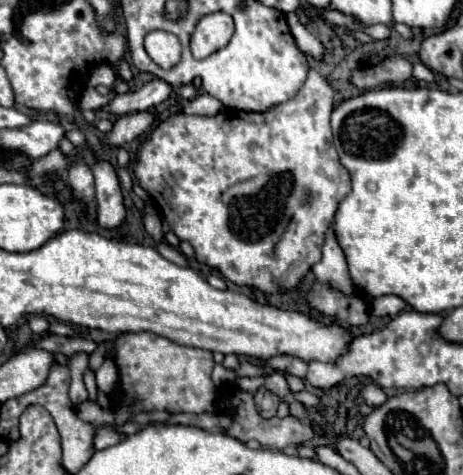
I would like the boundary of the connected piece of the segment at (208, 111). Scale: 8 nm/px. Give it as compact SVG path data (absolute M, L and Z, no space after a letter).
M202 93L194 99L190 99L186 105L182 105L182 113L186 115L200 115L200 117L208 117L208 115L218 115L222 111L222 103L214 97L210 97L208 93Z

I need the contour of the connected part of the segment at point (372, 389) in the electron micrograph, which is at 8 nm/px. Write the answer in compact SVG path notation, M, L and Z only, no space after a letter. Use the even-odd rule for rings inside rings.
M368 383L364 389L362 389L362 397L364 397L364 401L370 405L370 407L380 407L388 397L386 397L386 393L378 387L378 385L374 385L374 383Z

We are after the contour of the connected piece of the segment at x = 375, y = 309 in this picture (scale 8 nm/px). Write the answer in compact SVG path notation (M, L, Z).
M384 295L384 297L376 297L372 301L372 313L376 317L396 317L406 309L406 303L402 299L398 299L396 295Z

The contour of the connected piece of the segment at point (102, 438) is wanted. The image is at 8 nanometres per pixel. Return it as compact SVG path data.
M104 425L102 429L98 429L98 435L94 437L94 447L104 449L104 447L110 447L110 445L118 443L120 439L122 439L120 433L116 433L110 425Z

